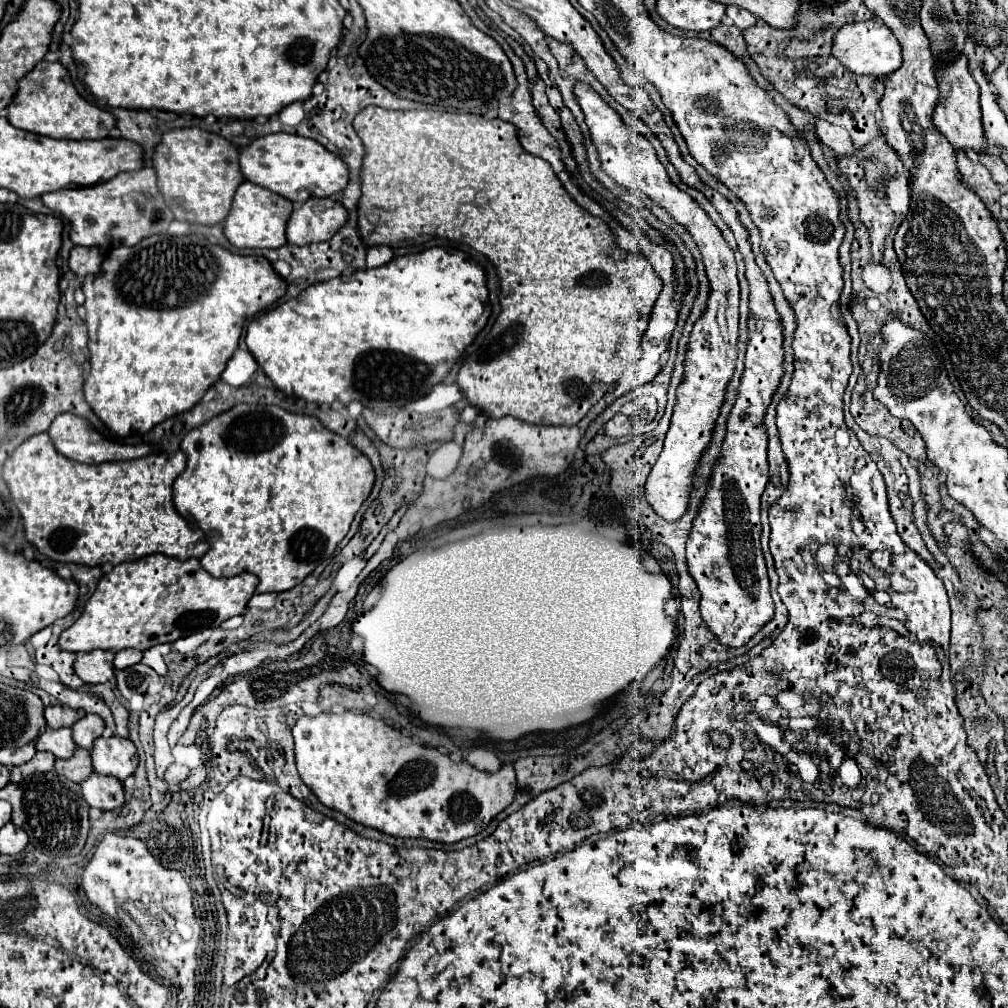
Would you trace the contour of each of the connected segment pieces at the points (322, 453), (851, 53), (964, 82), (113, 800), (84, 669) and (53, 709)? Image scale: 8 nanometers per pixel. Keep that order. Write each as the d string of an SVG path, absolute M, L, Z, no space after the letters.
M235 405L231 411L225 411L213 419L209 419L207 423L199 425L197 429L189 431L181 441L181 451L187 455L187 467L179 475L179 479L173 483L173 503L175 503L175 509L179 511L179 515L183 515L183 517L189 515L189 519L193 519L195 525L207 537L209 551L201 557L201 567L213 577L233 577L243 571L253 573L259 579L257 593L287 591L287 589L295 587L297 583L301 583L321 561L329 559L333 555L337 543L347 535L355 513L359 511L361 503L371 493L371 487L375 481L375 473L373 473L369 459L363 453L359 453L347 439L327 431L315 417L293 415L293 413L283 411L277 405L265 405L265 407L263 405Z
M863 21L863 23L849 23L843 25L837 35L833 37L833 57L841 61L841 65L847 71L853 71L857 75L873 75L873 77L885 77L901 67L901 47L895 35L879 21Z
M961 53L953 63L939 63L935 67L935 77L939 85L937 107L933 109L935 127L949 139L957 151L985 151L983 145L983 127L981 127L981 109L979 109L979 87L967 69L967 57Z
M91 773L89 779L81 783L83 799L89 803L89 807L97 807L103 811L111 811L123 805L123 785L119 779L105 777L99 773Z
M89 651L75 659L75 673L87 685L107 683L113 677L113 651Z
M49 705L45 707L45 721L51 729L59 729L59 727L71 727L77 719L81 719L85 713L65 707L65 705Z

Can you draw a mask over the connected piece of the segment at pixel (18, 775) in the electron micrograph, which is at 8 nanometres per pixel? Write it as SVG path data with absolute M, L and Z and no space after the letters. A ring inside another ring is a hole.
M35 753L35 757L19 767L13 767L11 769L11 777L9 781L11 783L19 783L23 777L27 775L33 775L33 773L45 773L45 771L51 771L53 769L53 763L55 763L55 757L51 753Z

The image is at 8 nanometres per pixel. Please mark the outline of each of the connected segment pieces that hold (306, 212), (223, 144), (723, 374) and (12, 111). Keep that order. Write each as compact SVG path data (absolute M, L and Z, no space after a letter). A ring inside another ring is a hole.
M331 197L309 199L303 205L293 207L291 211L285 229L287 243L311 245L327 241L345 221L347 221L347 211L339 201Z
M197 127L167 131L161 137L161 141L155 145L153 169L157 173L157 187L165 199L165 205L173 211L175 221L201 223L201 225L217 225L227 217L231 201L233 201L233 193L239 187L239 183L243 181L243 175L237 165L237 147L233 147L221 135L207 133Z
M577 83L575 97L585 113L585 123L591 131L591 141L597 147L601 169L629 193L643 193L661 205L679 225L683 225L695 239L699 253L703 257L705 275L709 279L709 297L703 315L695 321L687 353L685 353L685 379L677 387L677 403L673 407L671 425L665 437L665 447L651 469L647 479L647 501L667 521L675 521L685 513L685 503L689 499L689 487L693 469L701 453L709 447L711 431L723 403L725 387L733 375L737 361L737 327L739 327L739 283L737 283L737 265L733 251L721 237L715 223L709 215L683 191L679 191L667 177L667 171L657 161L655 149L651 143L631 131L617 111L613 111L589 85Z
M41 61L33 71L19 79L17 93L7 105L7 119L17 129L53 139L103 139L115 125L115 117L109 111L103 111L77 95L67 69L59 61Z

